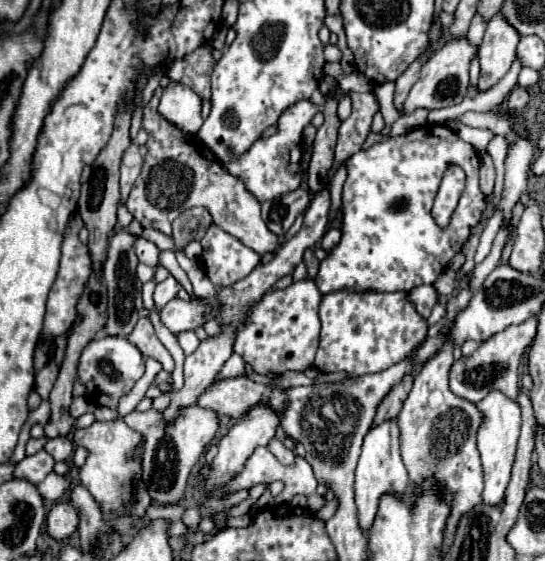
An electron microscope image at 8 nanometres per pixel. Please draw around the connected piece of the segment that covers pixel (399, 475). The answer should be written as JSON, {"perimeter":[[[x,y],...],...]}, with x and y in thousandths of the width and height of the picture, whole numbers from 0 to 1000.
{"perimeter":[[[727,747],[705,750],[697,758],[683,758],[679,768],[668,779],[668,793],[664,793],[664,811],[653,832],[653,861],[650,861],[650,875],[653,875],[653,900],[657,900],[657,914],[661,914],[661,939],[668,947],[679,943],[686,918],[694,911],[694,893],[697,882],[705,879],[745,879],[749,872],[749,840],[738,825],[734,815],[734,765]]]}

